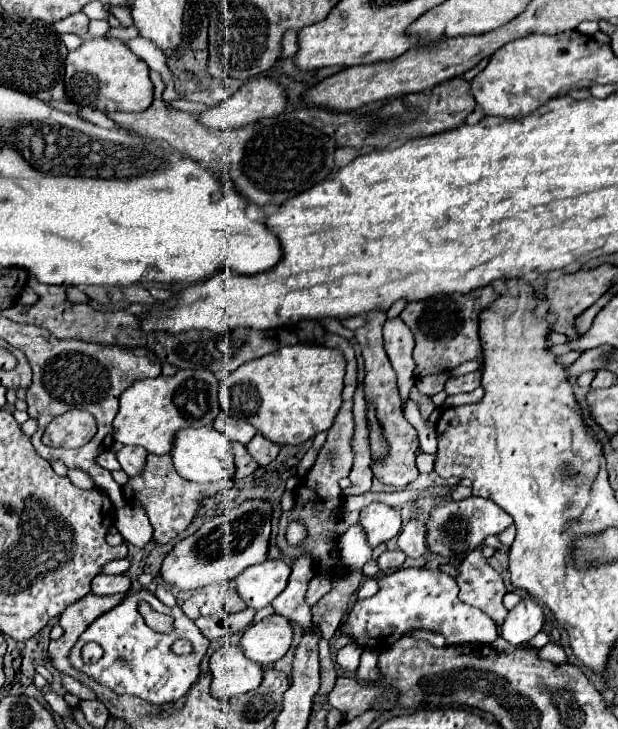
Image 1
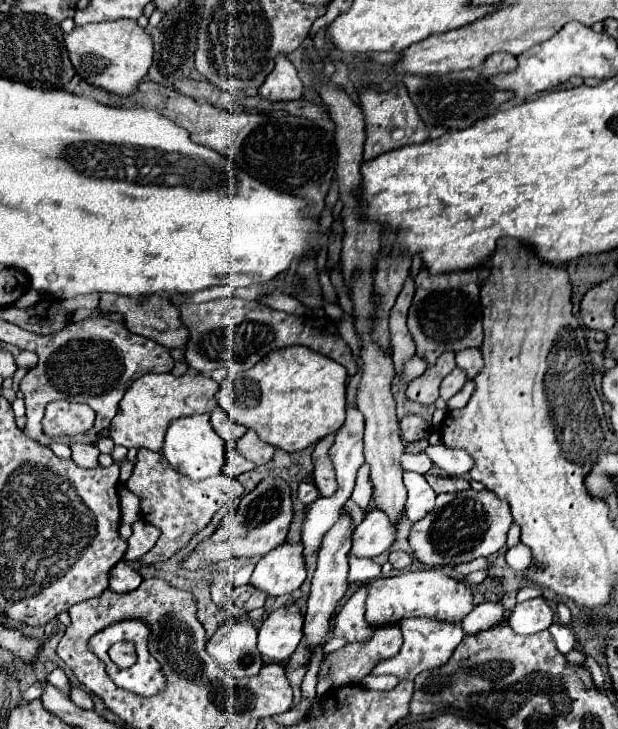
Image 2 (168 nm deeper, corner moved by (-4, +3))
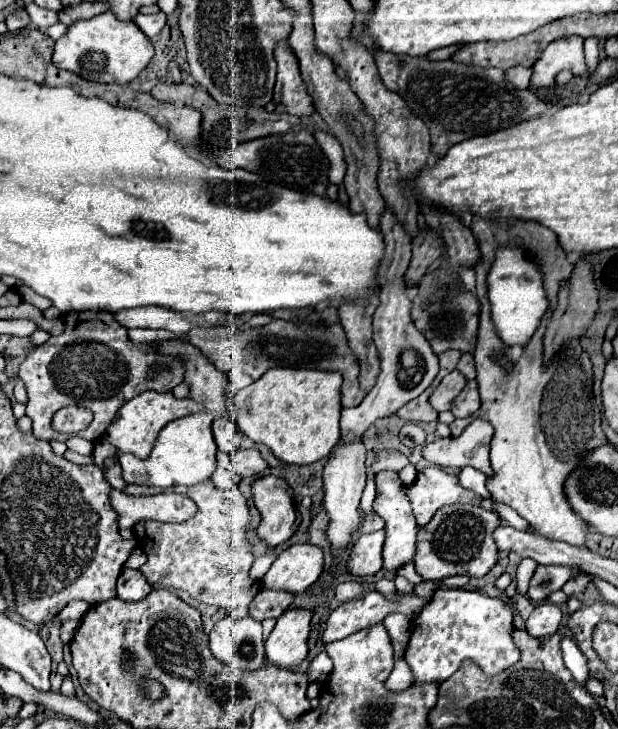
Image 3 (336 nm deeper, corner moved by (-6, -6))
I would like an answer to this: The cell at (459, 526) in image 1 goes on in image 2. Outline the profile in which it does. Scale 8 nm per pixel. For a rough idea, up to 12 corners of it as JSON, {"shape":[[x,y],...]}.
{"shape":[[490,491],[440,493],[412,525],[428,567],[506,545],[508,503]]}

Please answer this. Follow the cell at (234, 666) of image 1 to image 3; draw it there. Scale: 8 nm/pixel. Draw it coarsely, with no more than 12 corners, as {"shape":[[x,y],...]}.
{"shape":[[226,616],[208,638],[228,666],[264,664],[262,624]]}

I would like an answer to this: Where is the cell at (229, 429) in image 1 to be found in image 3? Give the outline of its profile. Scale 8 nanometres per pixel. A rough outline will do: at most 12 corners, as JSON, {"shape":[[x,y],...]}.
{"shape":[[234,420],[212,424],[218,450],[236,452],[242,444]]}

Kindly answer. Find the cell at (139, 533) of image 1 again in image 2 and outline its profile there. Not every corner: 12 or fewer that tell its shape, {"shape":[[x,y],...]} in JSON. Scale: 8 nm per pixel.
{"shape":[[144,519],[132,525],[126,561],[140,559],[156,545],[160,531]]}

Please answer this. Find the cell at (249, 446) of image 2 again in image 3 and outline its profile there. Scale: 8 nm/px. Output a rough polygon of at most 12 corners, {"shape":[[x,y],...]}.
{"shape":[[256,448],[232,454],[232,470],[240,478],[258,476],[268,468]]}

